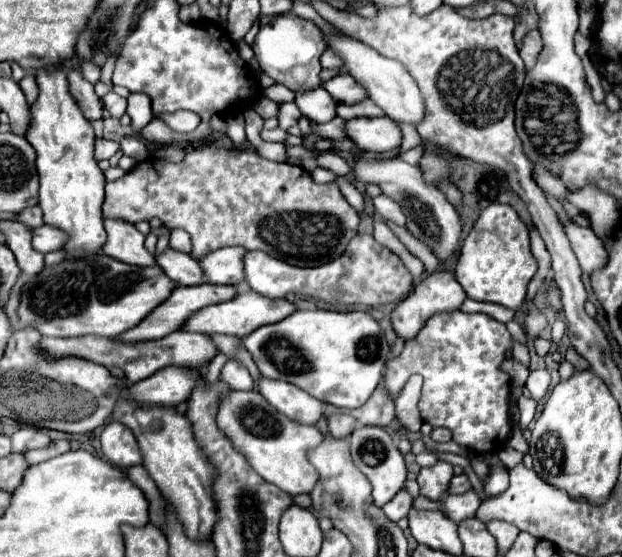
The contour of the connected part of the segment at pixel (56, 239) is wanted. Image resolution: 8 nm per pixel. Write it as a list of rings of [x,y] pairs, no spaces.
[[[42,225],[38,229],[32,229],[32,233],[34,233],[32,245],[42,253],[60,251],[60,249],[64,249],[64,241],[68,241],[68,235],[62,229],[54,229],[50,225]]]

